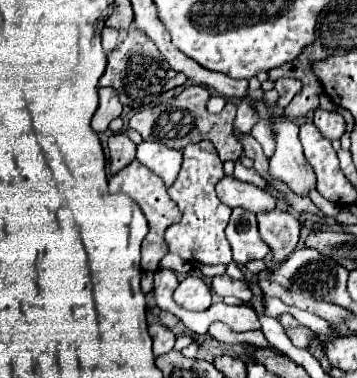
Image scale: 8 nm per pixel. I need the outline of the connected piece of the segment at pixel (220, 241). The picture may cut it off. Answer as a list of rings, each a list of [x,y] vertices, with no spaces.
[[[202,141],[198,145],[188,145],[184,149],[184,163],[180,169],[178,179],[174,185],[168,187],[168,195],[182,211],[182,219],[178,225],[166,229],[164,239],[168,243],[168,253],[180,255],[188,263],[204,263],[204,265],[218,265],[218,263],[232,263],[232,251],[224,237],[224,229],[228,225],[232,209],[216,197],[216,183],[224,177],[222,161],[212,143]]]

